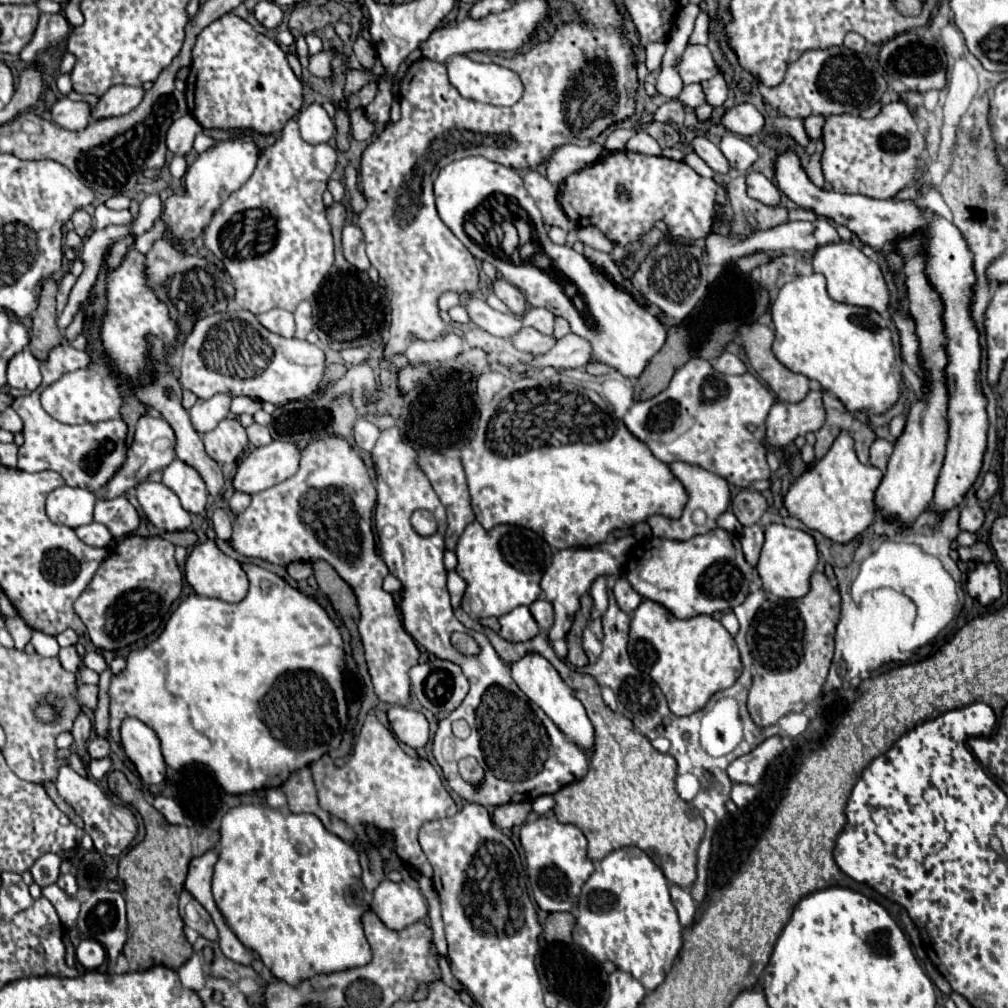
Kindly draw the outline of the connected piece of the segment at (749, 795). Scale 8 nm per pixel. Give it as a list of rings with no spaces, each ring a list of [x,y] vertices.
[[[733,784],[733,790],[731,790],[731,800],[743,808],[745,804],[749,804],[749,800],[753,800],[755,796],[755,788],[753,786],[747,786],[747,784]]]

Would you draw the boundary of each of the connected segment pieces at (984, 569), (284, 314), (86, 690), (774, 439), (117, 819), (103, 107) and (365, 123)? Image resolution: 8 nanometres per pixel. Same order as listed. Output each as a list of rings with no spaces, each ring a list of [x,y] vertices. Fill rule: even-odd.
[[[977,562],[967,574],[967,592],[983,606],[991,604],[1001,596],[999,568],[995,562]]]
[[[269,310],[257,316],[257,320],[273,334],[279,334],[283,338],[293,338],[295,332],[295,322],[293,322],[293,314],[287,310]]]
[[[79,684],[77,686],[79,704],[89,706],[93,712],[97,708],[97,694],[99,694],[99,686],[95,686],[95,684]]]
[[[811,390],[801,402],[775,402],[765,420],[765,440],[775,450],[783,452],[797,438],[809,430],[817,432],[825,420],[821,390]]]
[[[67,764],[59,768],[59,776],[55,780],[55,786],[57,786],[57,792],[61,794],[61,798],[65,798],[65,802],[71,804],[73,810],[83,818],[85,832],[93,838],[93,844],[95,844],[95,848],[99,852],[117,856],[117,854],[123,854],[131,846],[131,842],[133,842],[133,838],[137,834],[137,820],[135,820],[133,812],[127,806],[111,808],[111,802],[101,792],[101,788],[89,776],[85,778],[85,776],[77,774]]]
[[[125,84],[113,86],[101,96],[99,104],[93,108],[93,118],[101,120],[109,116],[127,114],[141,102],[143,94],[145,90],[141,86],[125,86]]]
[[[363,108],[351,112],[351,132],[355,140],[369,140],[375,132],[375,124],[369,120]]]

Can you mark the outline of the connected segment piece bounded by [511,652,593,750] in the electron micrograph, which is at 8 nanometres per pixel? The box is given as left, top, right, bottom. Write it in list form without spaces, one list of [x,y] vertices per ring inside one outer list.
[[[529,652],[511,664],[511,674],[517,686],[527,694],[527,698],[535,702],[565,732],[565,736],[569,736],[569,740],[579,744],[583,750],[589,750],[593,746],[593,726],[585,714],[583,704],[575,700],[571,688],[567,688],[567,684],[561,680],[561,676],[547,658],[537,652]]]

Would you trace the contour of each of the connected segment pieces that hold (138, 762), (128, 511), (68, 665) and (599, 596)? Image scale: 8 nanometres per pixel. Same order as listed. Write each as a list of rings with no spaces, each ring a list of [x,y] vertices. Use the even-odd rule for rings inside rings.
[[[127,718],[121,726],[125,754],[135,764],[145,786],[157,786],[165,780],[167,764],[163,760],[157,734],[135,718]]]
[[[117,496],[111,500],[99,498],[95,504],[93,518],[95,518],[95,522],[105,524],[109,528],[109,532],[113,534],[113,538],[129,536],[139,526],[137,510],[123,496]]]
[[[75,646],[61,648],[61,652],[59,652],[59,660],[61,660],[61,664],[63,664],[63,668],[65,668],[65,670],[69,670],[69,672],[77,672],[77,670],[79,670],[81,658],[79,658],[79,654],[77,654]]]
[[[597,578],[591,586],[591,598],[593,598],[593,608],[599,610],[601,614],[607,608],[607,586],[605,586],[605,578]]]

